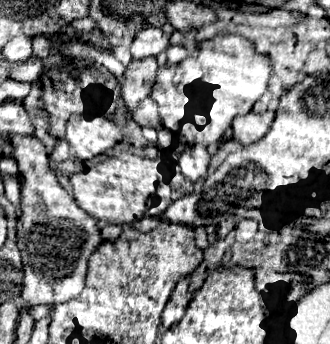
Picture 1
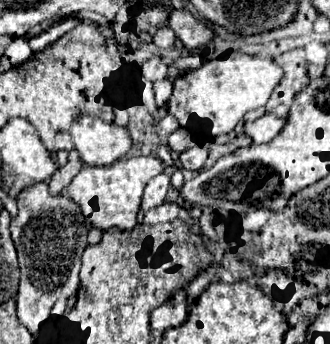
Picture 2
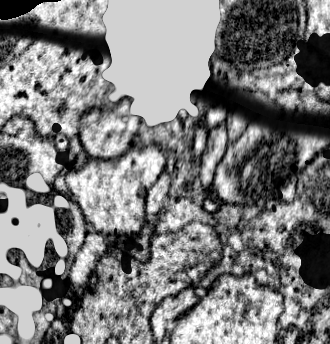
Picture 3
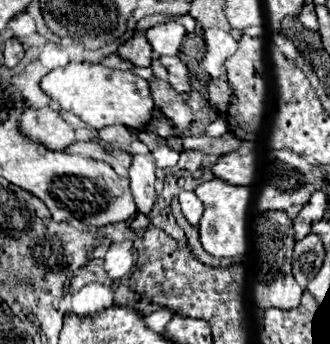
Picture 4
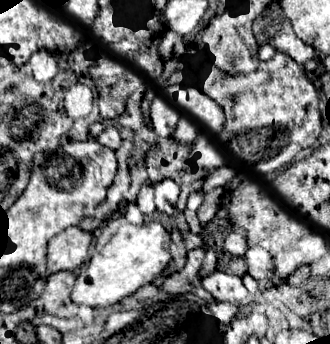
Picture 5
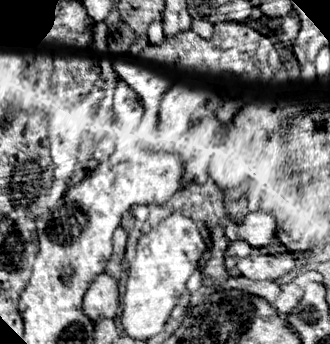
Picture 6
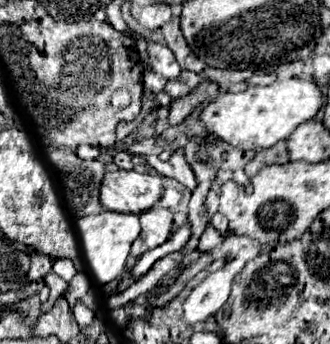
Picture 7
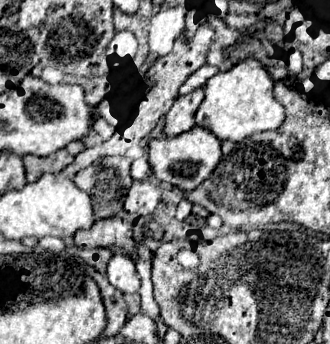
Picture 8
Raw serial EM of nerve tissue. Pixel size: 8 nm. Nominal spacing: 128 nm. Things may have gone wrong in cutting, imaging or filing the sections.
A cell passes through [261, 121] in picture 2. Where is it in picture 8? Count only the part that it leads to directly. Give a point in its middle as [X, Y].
[2, 172]

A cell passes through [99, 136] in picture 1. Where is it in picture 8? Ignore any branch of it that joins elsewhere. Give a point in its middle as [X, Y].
[186, 161]

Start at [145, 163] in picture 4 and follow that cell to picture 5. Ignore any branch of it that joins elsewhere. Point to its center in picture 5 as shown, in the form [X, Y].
[111, 139]

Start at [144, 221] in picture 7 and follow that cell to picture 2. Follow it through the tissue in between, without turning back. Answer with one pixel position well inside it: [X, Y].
[154, 194]

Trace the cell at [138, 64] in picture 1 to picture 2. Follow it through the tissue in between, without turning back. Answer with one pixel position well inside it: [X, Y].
[156, 69]

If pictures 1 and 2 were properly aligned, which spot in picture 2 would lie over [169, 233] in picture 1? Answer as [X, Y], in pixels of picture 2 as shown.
[160, 221]

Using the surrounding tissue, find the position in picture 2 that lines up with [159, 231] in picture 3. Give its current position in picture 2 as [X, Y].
[156, 230]

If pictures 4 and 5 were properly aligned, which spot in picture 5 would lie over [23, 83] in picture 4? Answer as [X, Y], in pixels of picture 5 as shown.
[58, 300]

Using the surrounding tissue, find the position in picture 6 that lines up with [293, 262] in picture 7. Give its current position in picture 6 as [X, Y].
[15, 207]

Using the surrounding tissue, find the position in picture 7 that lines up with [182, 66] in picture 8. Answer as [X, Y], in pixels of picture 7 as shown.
[146, 289]

